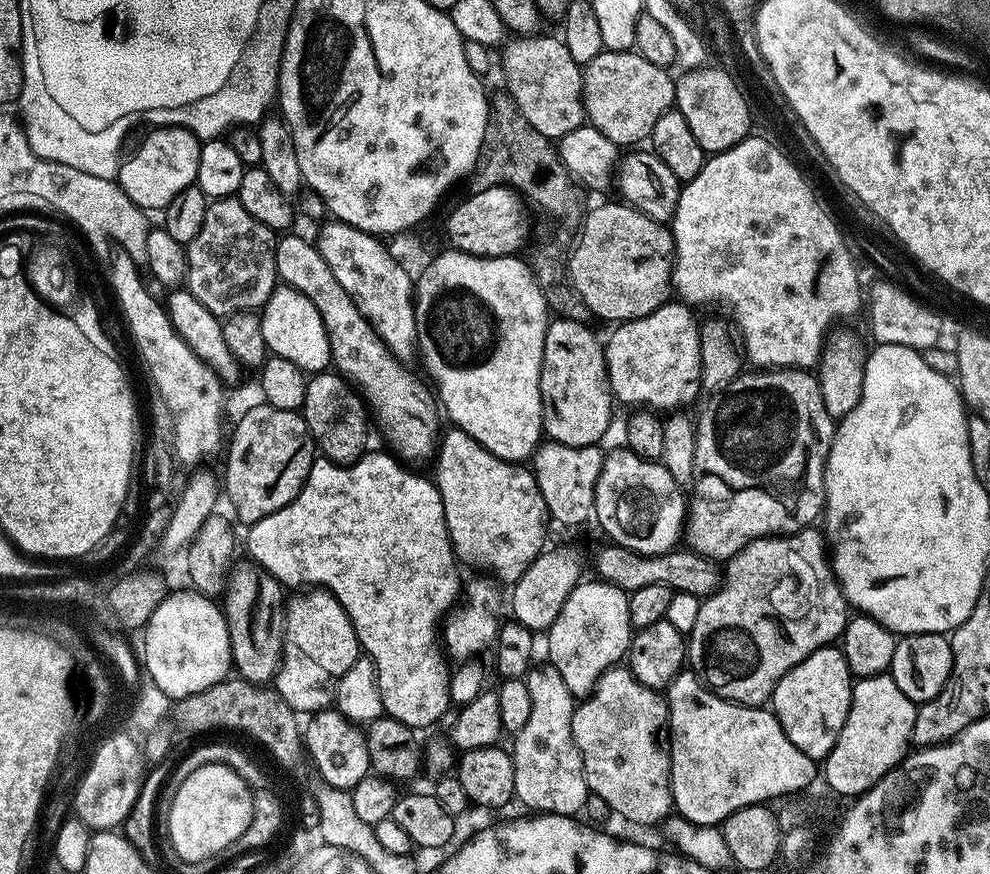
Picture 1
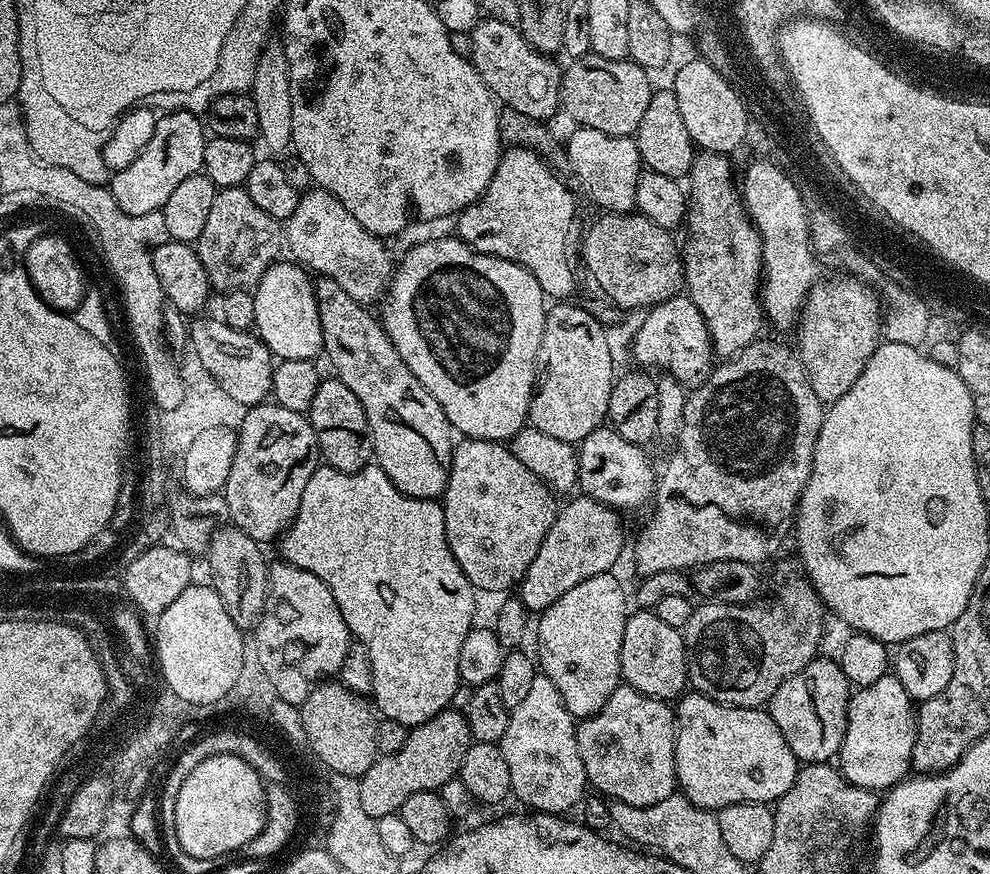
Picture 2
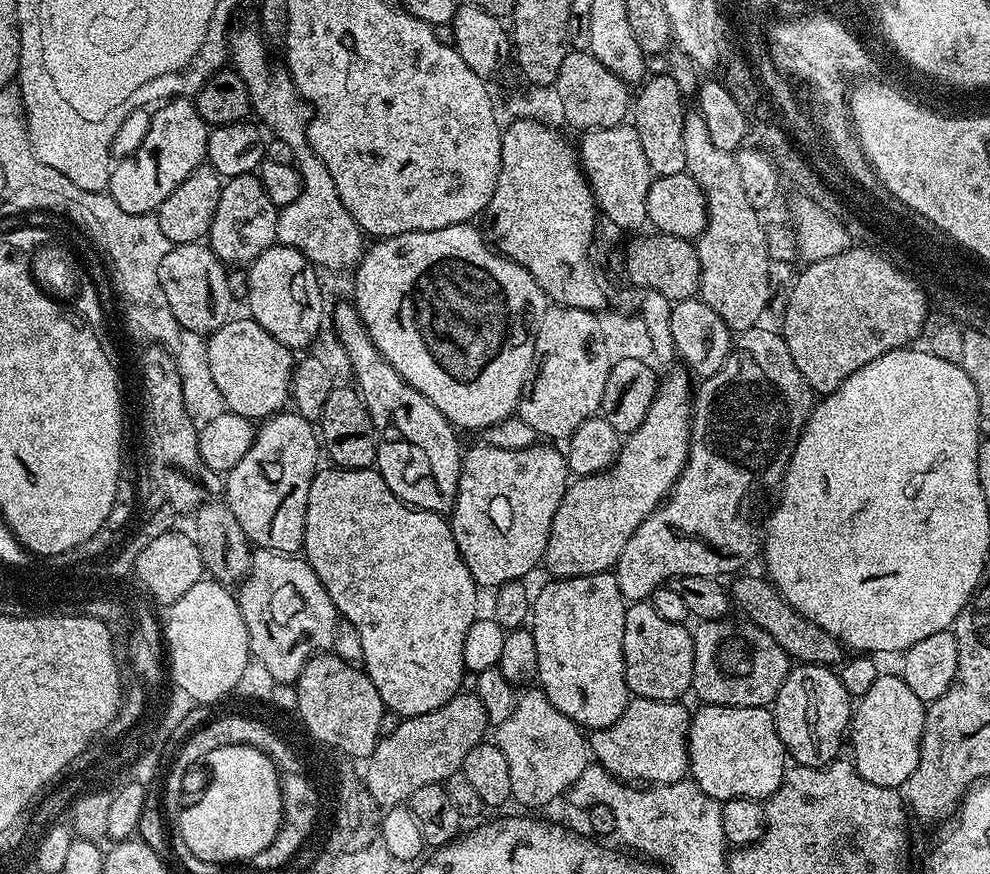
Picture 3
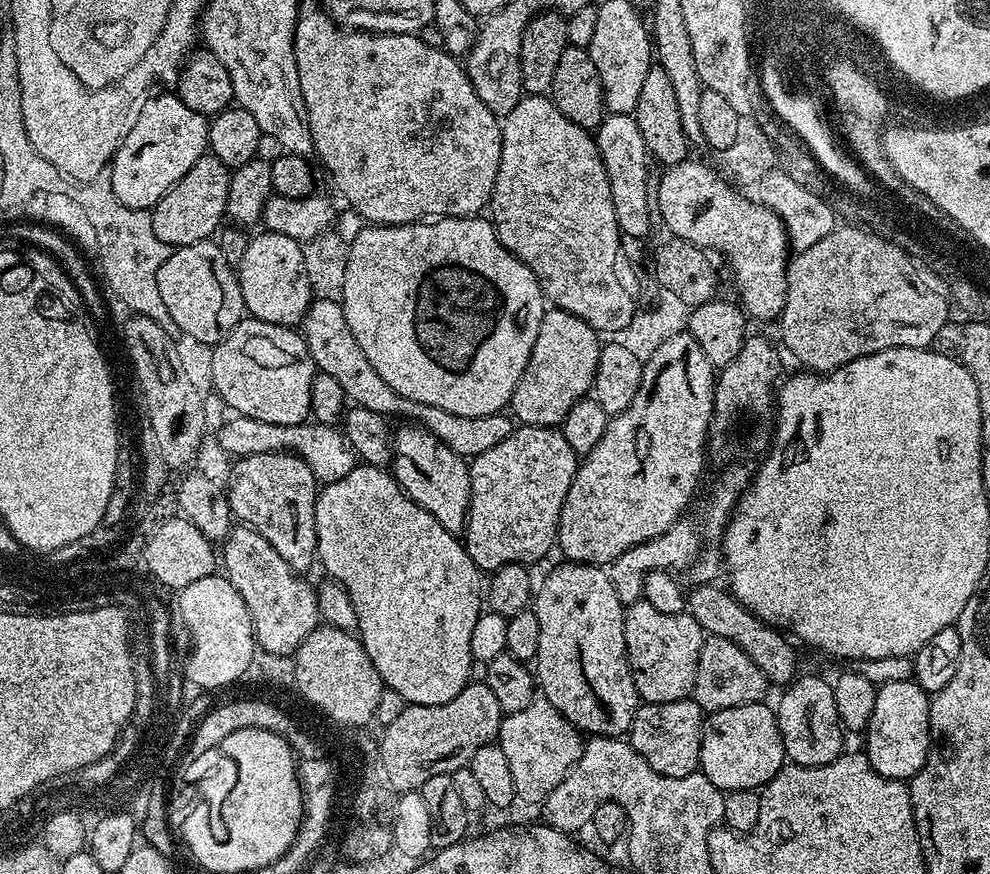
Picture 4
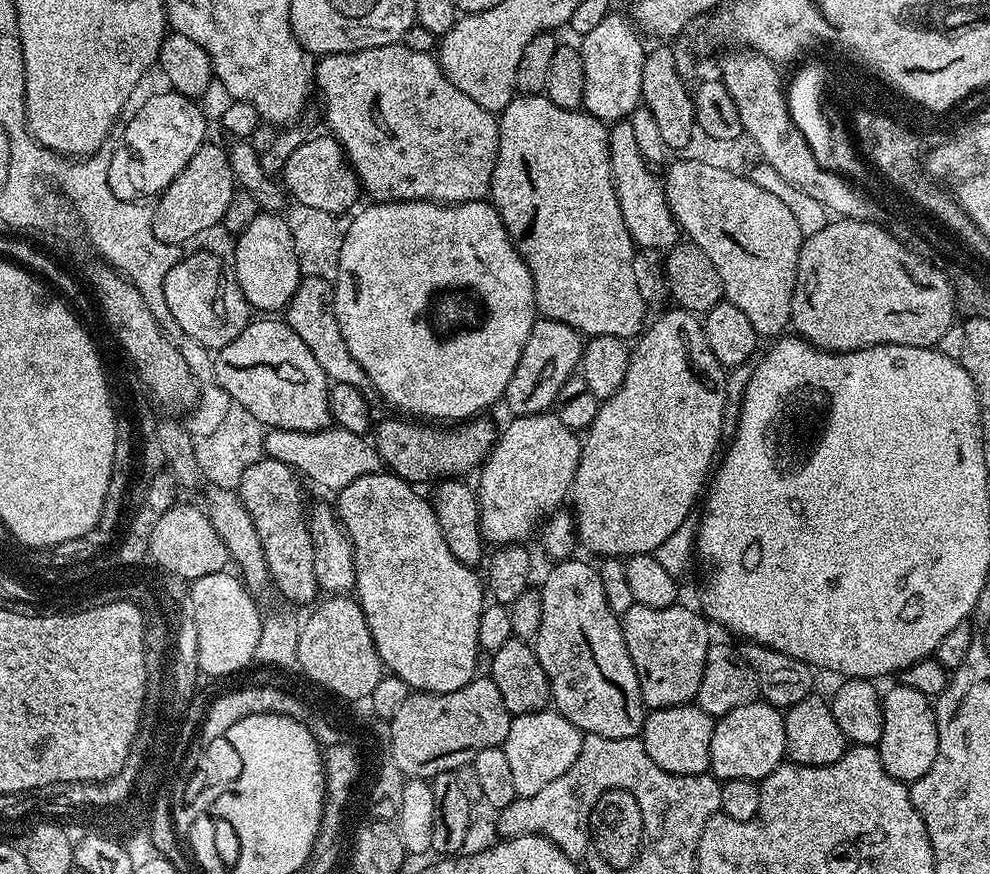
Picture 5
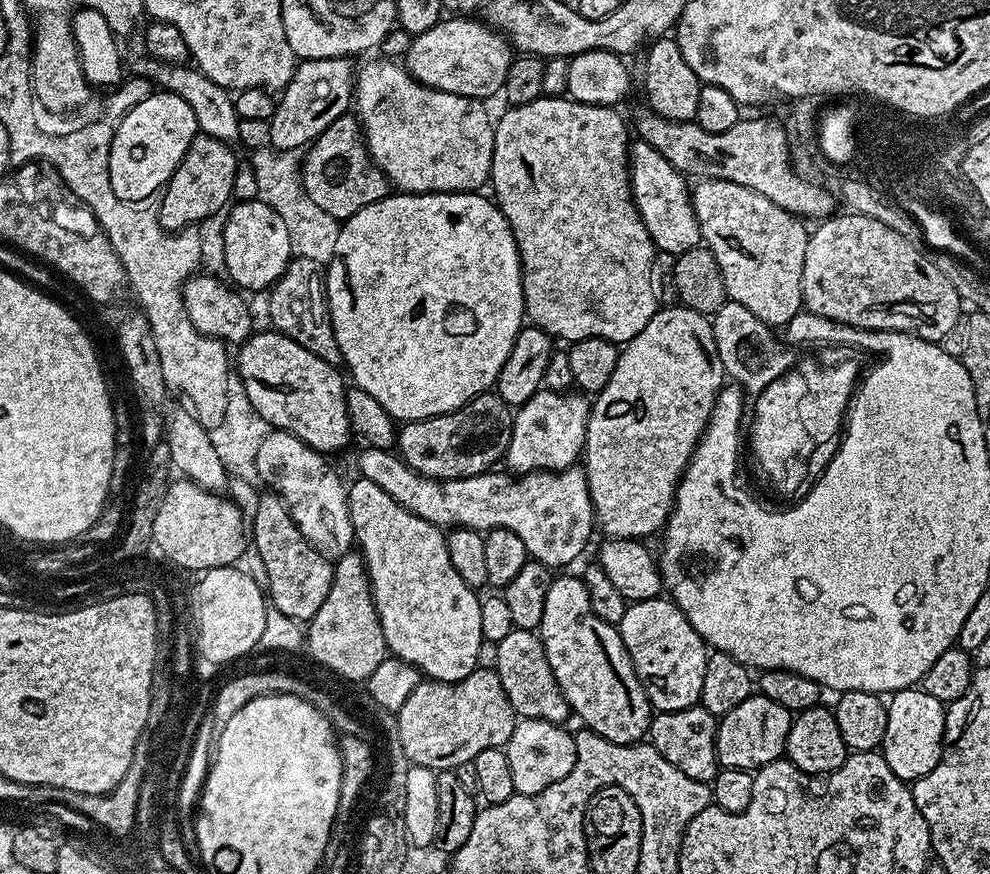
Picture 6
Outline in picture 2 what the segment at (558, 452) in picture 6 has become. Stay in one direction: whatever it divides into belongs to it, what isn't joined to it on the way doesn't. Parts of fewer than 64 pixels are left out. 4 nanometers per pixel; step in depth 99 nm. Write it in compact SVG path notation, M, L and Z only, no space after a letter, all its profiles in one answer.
M471 438L461 439L453 447L448 485L442 497L446 542L473 588L481 593L504 592L519 585L530 562L534 562L534 554L538 554L538 546L542 546L542 538L554 526L558 511L555 499L552 489L514 458L511 447L494 440Z

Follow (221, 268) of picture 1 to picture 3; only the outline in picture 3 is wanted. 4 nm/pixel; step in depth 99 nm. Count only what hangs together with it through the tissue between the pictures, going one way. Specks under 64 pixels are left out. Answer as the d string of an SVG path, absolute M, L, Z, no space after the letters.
M259 175L229 176L220 189L206 243L225 266L247 266L258 258L258 254L277 243L277 213L277 206L270 202L270 194L266 194Z

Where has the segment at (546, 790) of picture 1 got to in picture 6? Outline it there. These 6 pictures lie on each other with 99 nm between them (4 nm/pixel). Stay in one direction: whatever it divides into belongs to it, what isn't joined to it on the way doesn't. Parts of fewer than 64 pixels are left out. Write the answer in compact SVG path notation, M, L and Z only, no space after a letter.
M517 719L514 734L510 734L506 745L515 795L542 794L546 786L554 786L554 782L566 778L566 774L574 770L576 737L566 729L567 727L545 720Z

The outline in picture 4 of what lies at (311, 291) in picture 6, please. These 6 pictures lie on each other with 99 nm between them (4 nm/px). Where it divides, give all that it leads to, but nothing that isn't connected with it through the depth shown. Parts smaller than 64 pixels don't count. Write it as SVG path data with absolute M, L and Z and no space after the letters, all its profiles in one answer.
M313 299L302 321L302 335L310 358L315 362L317 369L330 374L330 378L335 378L338 386L342 386L345 397L355 407L365 408L385 418L401 416L404 419L401 421L415 422L430 434L434 434L434 438L438 438L438 442L450 446L450 450L454 450L454 454L465 458L475 458L486 454L486 450L490 450L493 446L498 446L498 442L510 438L514 420L511 415L504 412L478 414L477 416L450 414L450 410L442 410L438 406L426 406L426 402L414 402L410 398L398 394L398 390L386 386L386 382L382 382L378 370L374 370L374 366L370 366L370 358L366 358L366 354L362 354L362 346L358 346L358 342L354 342L354 334L350 334L344 306L339 300Z

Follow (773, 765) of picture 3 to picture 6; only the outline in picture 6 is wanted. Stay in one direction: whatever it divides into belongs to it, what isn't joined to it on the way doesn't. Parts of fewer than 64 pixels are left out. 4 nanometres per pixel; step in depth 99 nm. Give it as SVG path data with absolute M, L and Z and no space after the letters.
M753 694L746 702L738 702L730 714L719 717L716 725L716 758L720 768L747 768L755 770L770 762L781 759L788 746L788 735L794 716L786 710L786 706L778 706L778 702L770 702L770 698Z

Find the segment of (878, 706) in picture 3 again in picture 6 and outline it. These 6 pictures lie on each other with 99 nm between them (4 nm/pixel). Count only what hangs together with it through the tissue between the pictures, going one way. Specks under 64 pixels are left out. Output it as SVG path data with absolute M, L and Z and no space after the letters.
M923 687L903 688L891 693L886 700L886 738L882 745L882 754L886 758L886 766L898 774L898 778L911 782L930 774L944 753L944 714L946 705L934 698L934 694L926 694Z

